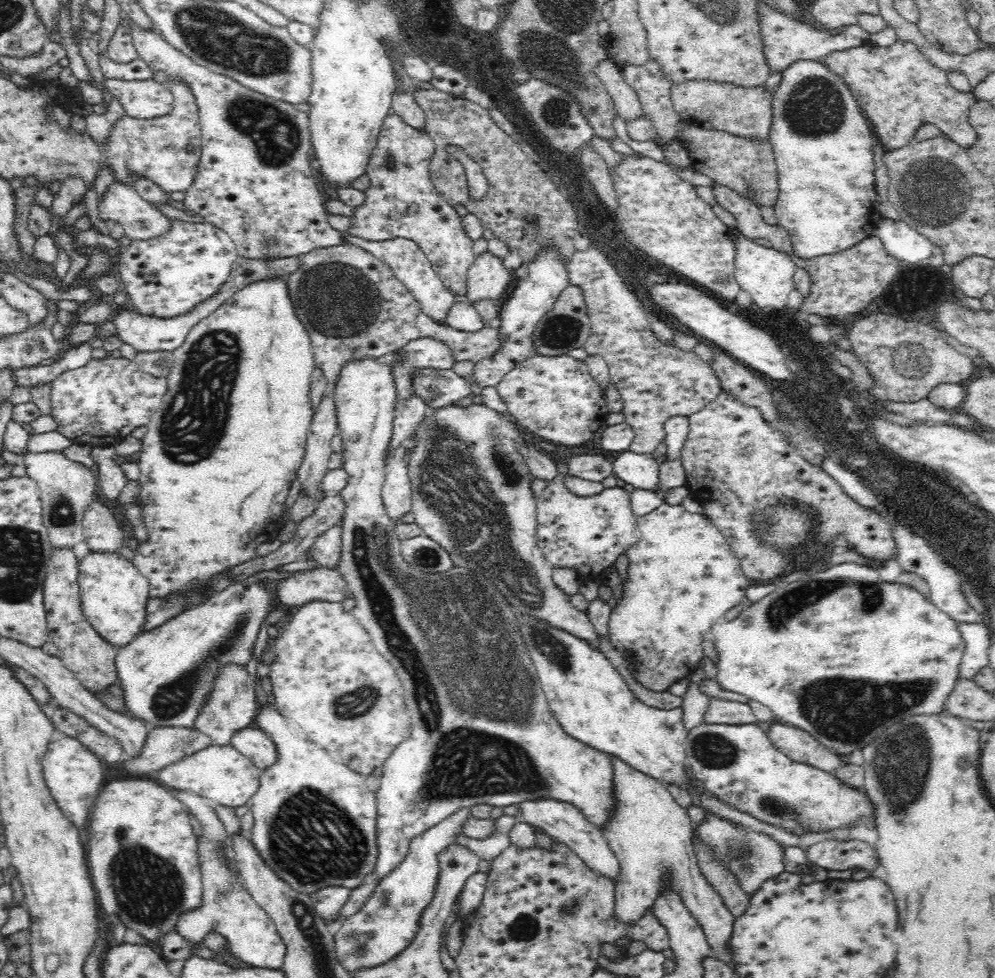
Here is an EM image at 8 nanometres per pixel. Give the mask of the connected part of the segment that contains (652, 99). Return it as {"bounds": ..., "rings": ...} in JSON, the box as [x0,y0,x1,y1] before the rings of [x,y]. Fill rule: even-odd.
{"bounds":[619,60,687,141],"rings":[[[648,60],[646,64],[640,66],[622,65],[619,68],[619,73],[622,75],[623,81],[628,84],[628,87],[632,87],[636,92],[641,102],[642,115],[651,122],[660,138],[663,138],[664,141],[675,139],[678,134],[685,131],[687,125],[675,111],[672,101],[670,101],[670,90],[676,82],[666,80],[665,74],[663,74],[657,62]]]}

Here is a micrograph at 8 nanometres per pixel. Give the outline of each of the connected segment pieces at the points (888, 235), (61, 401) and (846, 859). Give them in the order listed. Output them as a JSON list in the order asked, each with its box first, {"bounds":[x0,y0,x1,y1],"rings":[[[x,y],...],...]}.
[{"bounds":[875,218,936,264],"rings":[[[883,218],[877,222],[875,235],[890,256],[900,261],[920,264],[933,255],[936,246],[904,221]]]},{"bounds":[49,355,167,452],"rings":[[[108,355],[103,359],[92,358],[81,367],[61,372],[49,385],[51,415],[58,421],[56,431],[74,443],[92,445],[101,452],[111,450],[112,443],[123,437],[132,436],[132,429],[146,426],[150,412],[163,405],[161,398],[167,388],[167,379],[140,370],[133,360]]]},{"bounds":[804,839,877,876],"rings":[[[855,839],[847,840],[846,842],[839,842],[839,840],[823,840],[817,842],[809,843],[809,847],[805,848],[804,854],[806,858],[813,862],[813,864],[817,865],[818,867],[822,867],[827,870],[860,870],[866,869],[871,872],[871,876],[873,876],[873,870],[875,865],[875,860],[877,859],[877,855],[873,854],[873,848],[868,845],[867,842],[858,841]]]}]

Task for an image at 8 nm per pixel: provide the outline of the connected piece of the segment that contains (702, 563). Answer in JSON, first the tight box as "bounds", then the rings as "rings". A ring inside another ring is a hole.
{"bounds":[609,504,751,692],"rings":[[[662,504],[658,508],[652,510],[644,516],[636,516],[635,528],[638,532],[638,540],[634,546],[630,547],[630,562],[628,562],[628,580],[623,584],[622,596],[617,600],[616,606],[612,609],[609,618],[609,639],[616,650],[620,650],[624,654],[624,658],[628,659],[627,666],[631,670],[632,676],[643,686],[656,692],[669,691],[669,686],[681,679],[691,679],[697,672],[697,660],[702,654],[700,652],[700,640],[702,640],[702,628],[706,628],[706,620],[718,620],[726,609],[732,605],[737,605],[741,600],[747,599],[744,590],[749,586],[751,581],[742,575],[739,568],[739,559],[735,558],[733,552],[729,550],[729,544],[726,543],[724,535],[715,527],[714,523],[706,520],[706,517],[690,513],[681,505]]]}

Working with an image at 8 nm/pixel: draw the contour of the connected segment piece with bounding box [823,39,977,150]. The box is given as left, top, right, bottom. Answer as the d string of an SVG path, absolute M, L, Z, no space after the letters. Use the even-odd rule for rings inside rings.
M897 39L894 44L882 47L876 44L858 45L847 49L840 49L828 53L823 58L823 63L847 85L847 88L858 103L863 115L872 124L880 144L885 149L899 149L912 142L913 134L924 124L930 123L940 130L948 139L952 139L965 149L974 144L976 130L967 119L970 105L977 98L972 92L958 91L948 83L945 70L934 66L927 56L918 48L913 41Z

